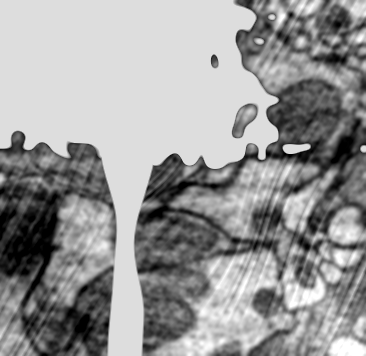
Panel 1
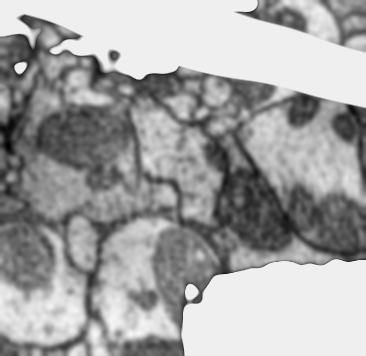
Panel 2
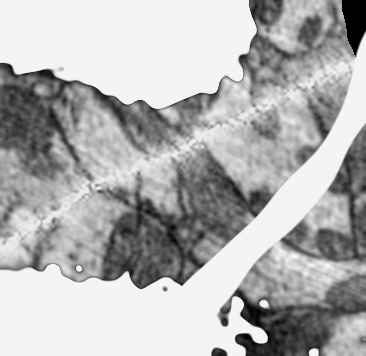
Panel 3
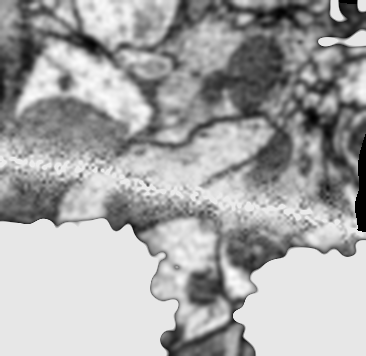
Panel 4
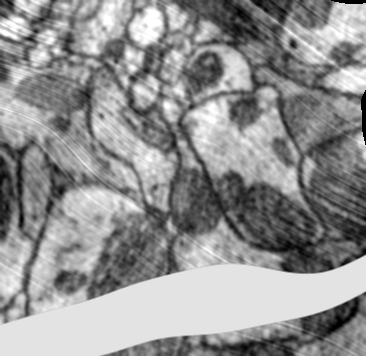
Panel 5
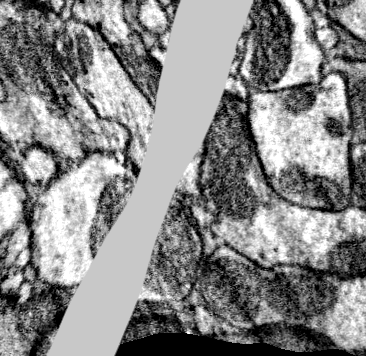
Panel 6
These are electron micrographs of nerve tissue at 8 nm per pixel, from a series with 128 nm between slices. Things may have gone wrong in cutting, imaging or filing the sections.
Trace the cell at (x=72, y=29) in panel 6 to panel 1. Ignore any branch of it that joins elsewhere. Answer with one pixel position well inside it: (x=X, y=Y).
(x=252, y=208)

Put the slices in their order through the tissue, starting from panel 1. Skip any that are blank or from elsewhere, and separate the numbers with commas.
1, 5, 2, 4, 3, 6

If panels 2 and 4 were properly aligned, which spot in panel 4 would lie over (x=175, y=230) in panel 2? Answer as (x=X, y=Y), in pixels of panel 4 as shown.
(x=121, y=135)

